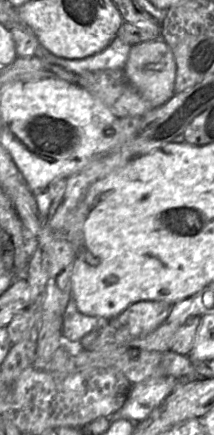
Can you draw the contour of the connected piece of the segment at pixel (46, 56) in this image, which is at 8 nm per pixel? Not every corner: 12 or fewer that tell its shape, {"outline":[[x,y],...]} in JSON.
{"outline":[[115,37],[102,51],[82,59],[38,55],[72,73],[123,69],[130,45]]}

